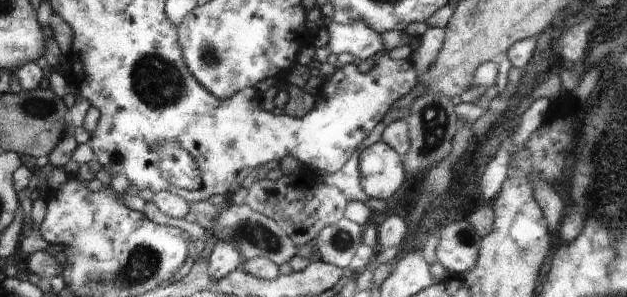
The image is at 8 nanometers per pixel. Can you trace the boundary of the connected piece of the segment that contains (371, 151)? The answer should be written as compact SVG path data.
M380 140L358 156L360 185L365 195L377 202L395 196L405 183L405 169L400 155Z

